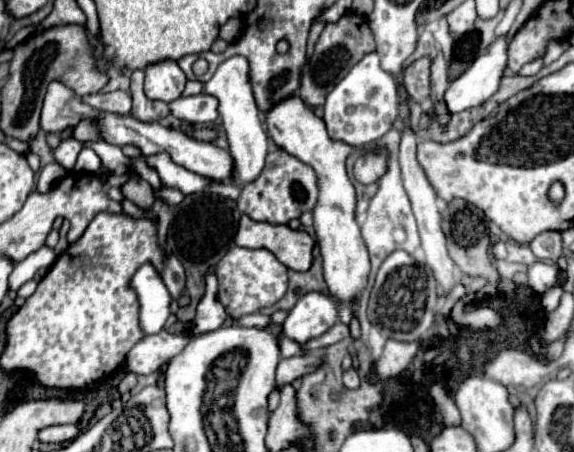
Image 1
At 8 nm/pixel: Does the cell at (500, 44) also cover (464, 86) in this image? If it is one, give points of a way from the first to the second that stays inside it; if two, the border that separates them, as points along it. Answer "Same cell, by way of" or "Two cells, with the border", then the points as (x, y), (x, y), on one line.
Same cell, by way of (473, 79)

